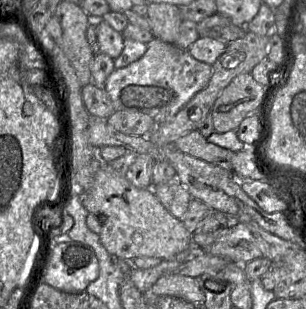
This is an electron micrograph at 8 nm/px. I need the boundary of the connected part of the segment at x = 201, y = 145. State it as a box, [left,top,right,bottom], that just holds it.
[173,130,235,170]

